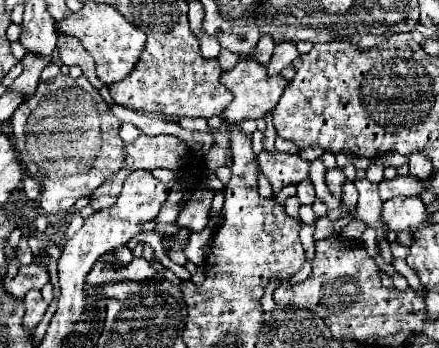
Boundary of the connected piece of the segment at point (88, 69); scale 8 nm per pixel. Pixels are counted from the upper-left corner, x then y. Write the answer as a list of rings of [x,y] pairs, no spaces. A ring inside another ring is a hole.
[[[57,31],[57,53],[59,53],[59,59],[61,63],[65,65],[79,65],[83,75],[89,79],[89,83],[101,91],[103,89],[103,83],[99,81],[97,73],[95,73],[95,65],[93,65],[93,57],[83,49],[83,45],[79,45],[79,41],[75,41],[75,37],[71,35],[61,35]]]

